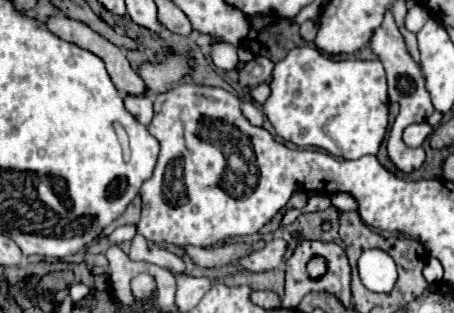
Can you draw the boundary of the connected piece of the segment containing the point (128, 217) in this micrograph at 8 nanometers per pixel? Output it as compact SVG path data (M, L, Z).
M140 196L132 200L132 204L126 208L126 212L112 224L112 226L122 226L122 224L138 224L140 220Z

